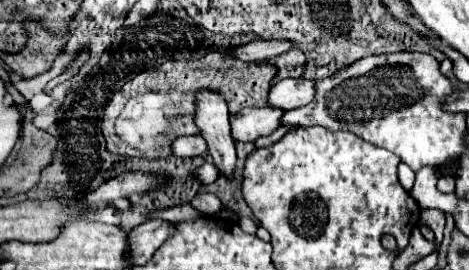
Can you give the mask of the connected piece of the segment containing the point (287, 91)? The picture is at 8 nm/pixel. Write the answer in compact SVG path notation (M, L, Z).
M286 78L272 86L270 96L268 96L268 106L270 108L280 108L280 110L292 110L298 106L304 106L312 102L314 98L314 84L302 78Z

